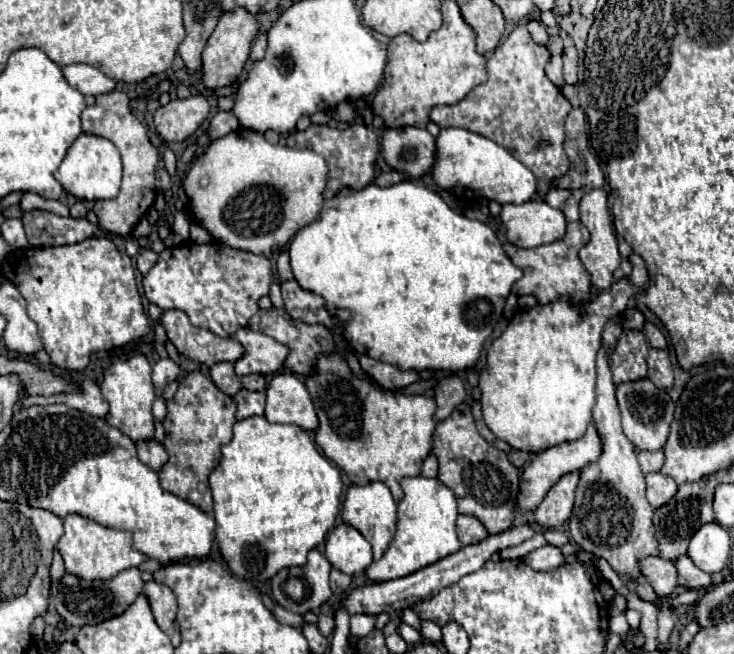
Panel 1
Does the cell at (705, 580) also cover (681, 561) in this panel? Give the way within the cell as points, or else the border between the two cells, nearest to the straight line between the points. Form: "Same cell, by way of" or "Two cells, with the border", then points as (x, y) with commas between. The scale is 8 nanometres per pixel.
Same cell, by way of (693, 574)

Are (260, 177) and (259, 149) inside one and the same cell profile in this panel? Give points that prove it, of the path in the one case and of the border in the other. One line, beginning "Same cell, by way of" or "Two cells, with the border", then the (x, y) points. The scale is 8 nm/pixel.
Same cell, by way of (253, 164)

